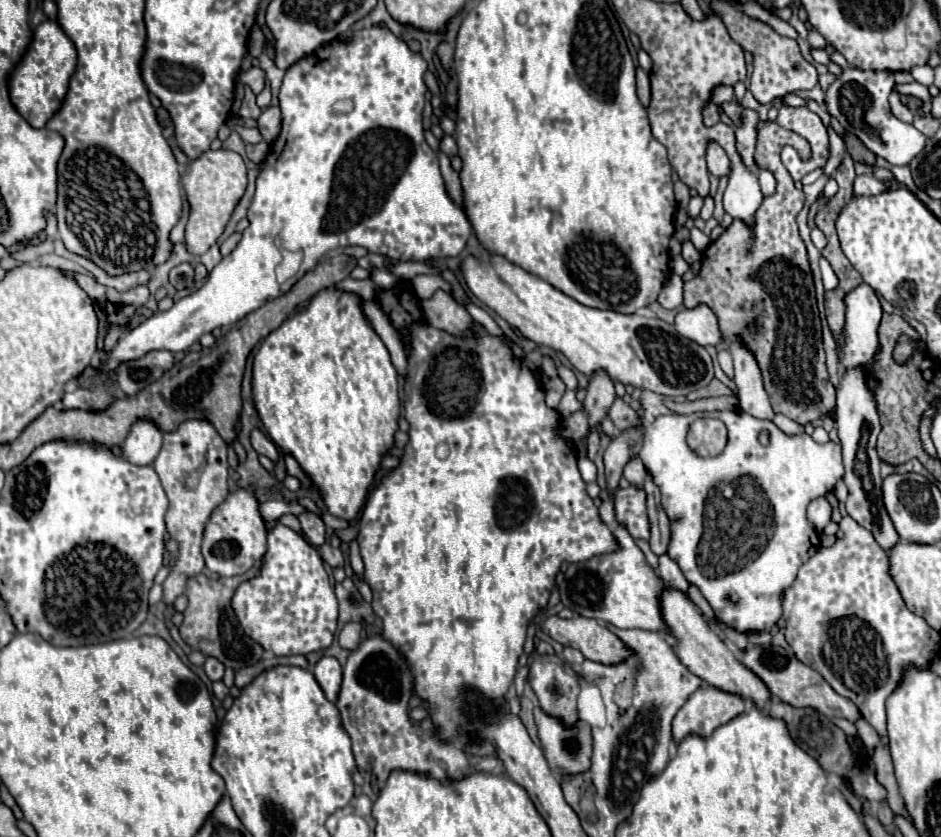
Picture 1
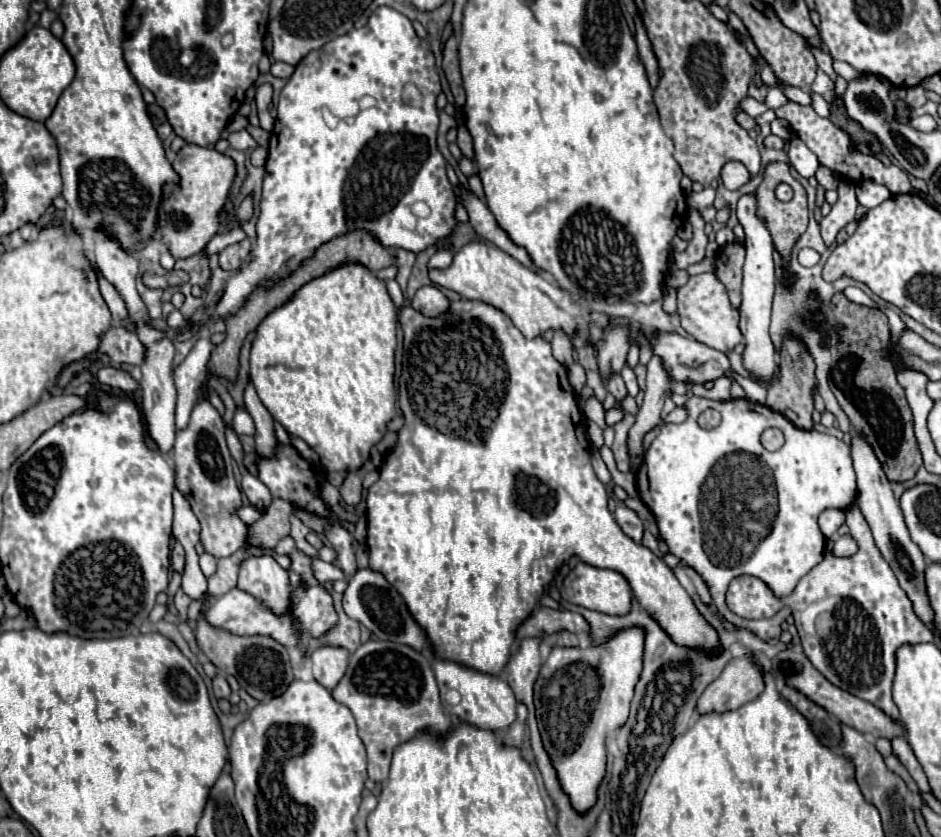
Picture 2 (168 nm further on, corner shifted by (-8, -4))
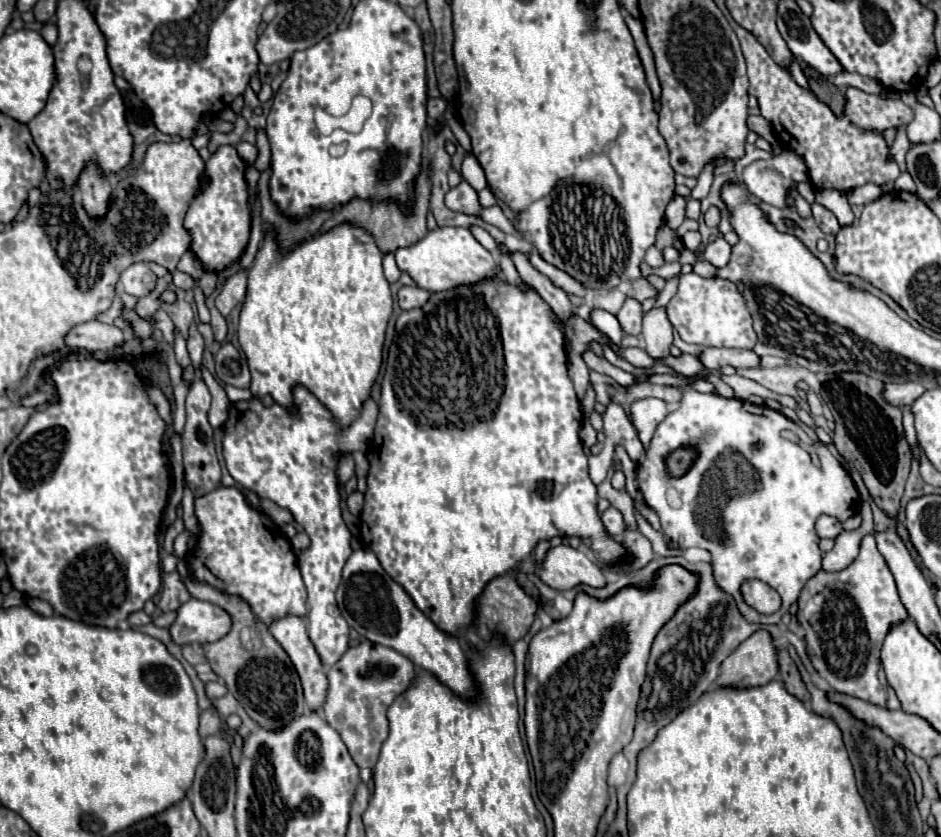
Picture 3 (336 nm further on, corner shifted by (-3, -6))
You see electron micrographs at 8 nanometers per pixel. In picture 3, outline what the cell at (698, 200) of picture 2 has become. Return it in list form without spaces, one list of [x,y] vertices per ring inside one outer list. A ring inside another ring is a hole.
[[[725,160],[705,166],[705,170],[701,172],[701,176],[697,178],[697,186],[691,190],[691,198],[695,198],[695,200],[703,200],[703,198],[709,194],[709,188],[711,188],[711,182],[713,182],[713,168],[719,166],[719,164],[725,164]]]

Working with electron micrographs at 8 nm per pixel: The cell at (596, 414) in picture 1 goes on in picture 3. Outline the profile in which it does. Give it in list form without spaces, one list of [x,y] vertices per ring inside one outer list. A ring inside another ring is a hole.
[[[627,298],[623,308],[615,316],[617,316],[625,336],[639,336],[641,334],[641,304],[637,300]]]

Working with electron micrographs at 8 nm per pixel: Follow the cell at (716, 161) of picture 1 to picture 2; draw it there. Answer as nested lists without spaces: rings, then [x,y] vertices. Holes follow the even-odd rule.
[[[728,162],[722,168],[722,182],[728,190],[738,190],[740,186],[744,186],[750,180],[750,172],[746,170],[744,164],[740,162]]]

